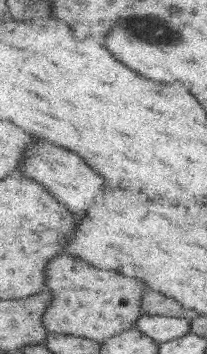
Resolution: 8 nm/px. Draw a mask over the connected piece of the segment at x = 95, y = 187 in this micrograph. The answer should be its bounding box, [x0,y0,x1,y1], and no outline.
[21,143,103,215]

